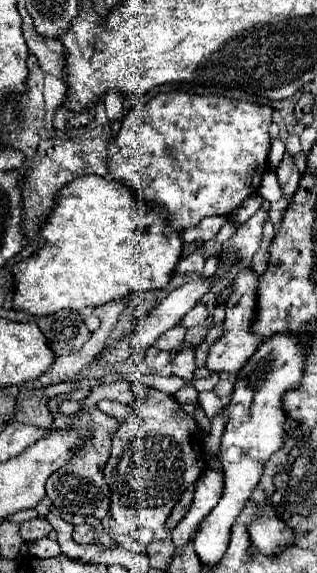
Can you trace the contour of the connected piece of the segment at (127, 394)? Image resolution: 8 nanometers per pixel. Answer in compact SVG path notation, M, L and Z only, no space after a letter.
M117 380L113 384L103 384L91 390L91 394L83 400L83 414L77 418L75 426L79 428L91 428L93 430L93 440L85 444L85 448L61 470L57 470L49 480L47 480L47 496L51 498L53 506L59 510L71 510L71 514L81 514L81 516L93 516L97 520L103 520L109 514L109 504L111 504L111 492L109 486L103 478L103 466L109 458L111 452L111 434L117 428L115 418L105 416L99 408L97 402L109 398L122 404L131 405L136 398L133 398L131 384L125 380Z

